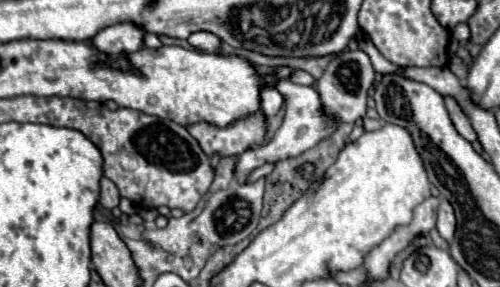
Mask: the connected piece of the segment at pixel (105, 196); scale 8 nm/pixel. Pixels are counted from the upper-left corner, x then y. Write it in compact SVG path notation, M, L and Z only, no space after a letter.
M102 178L100 180L100 204L106 208L106 210L112 210L116 208L120 202L120 194L118 194L118 188L112 180L108 178Z

